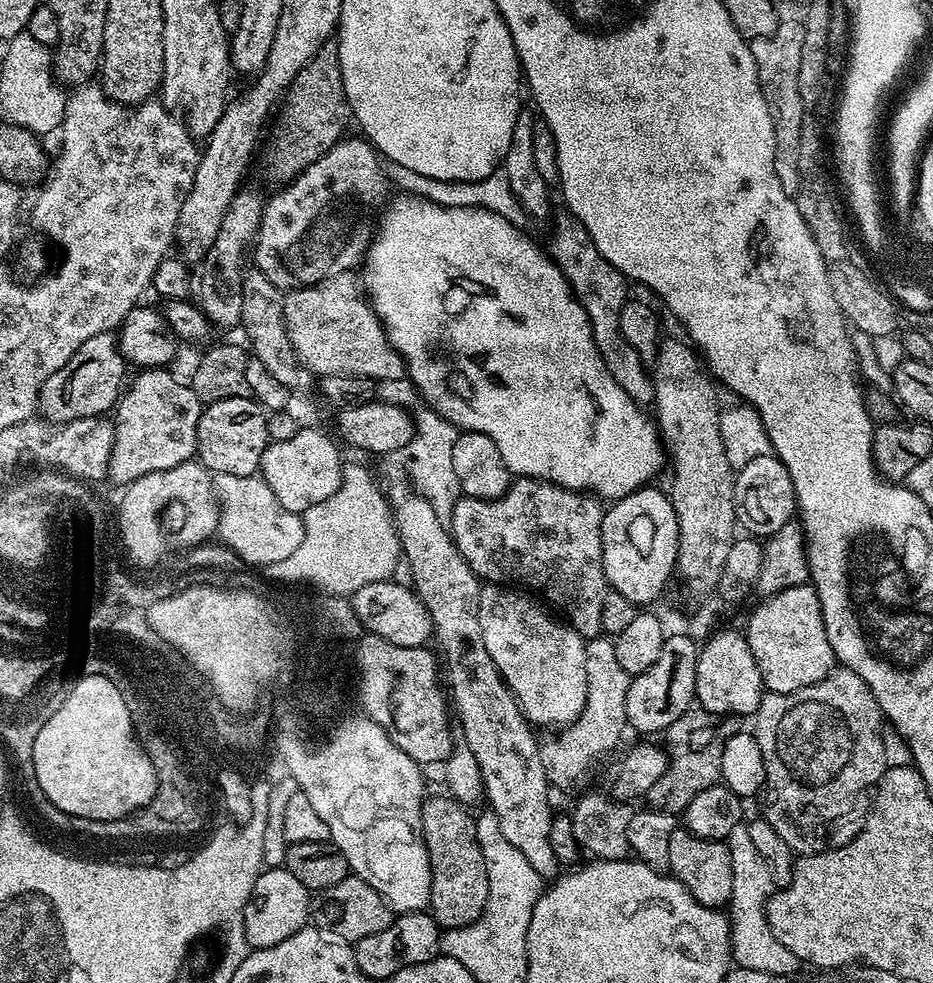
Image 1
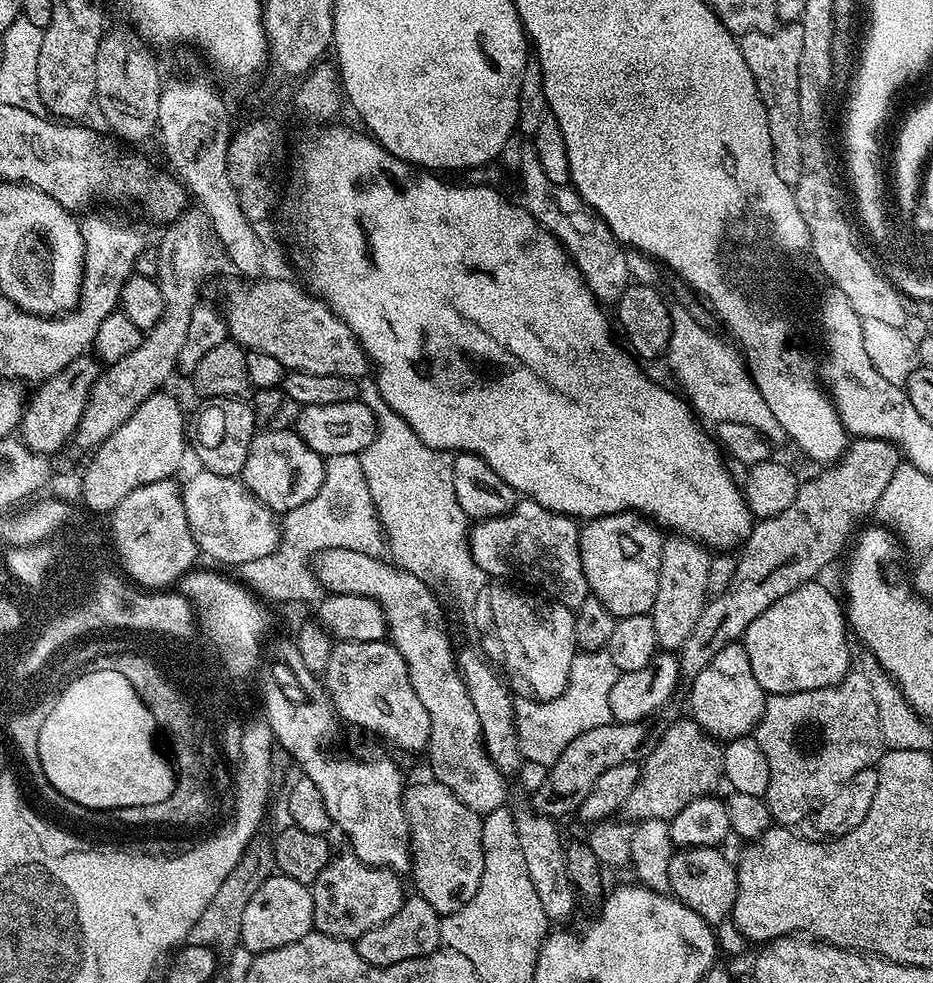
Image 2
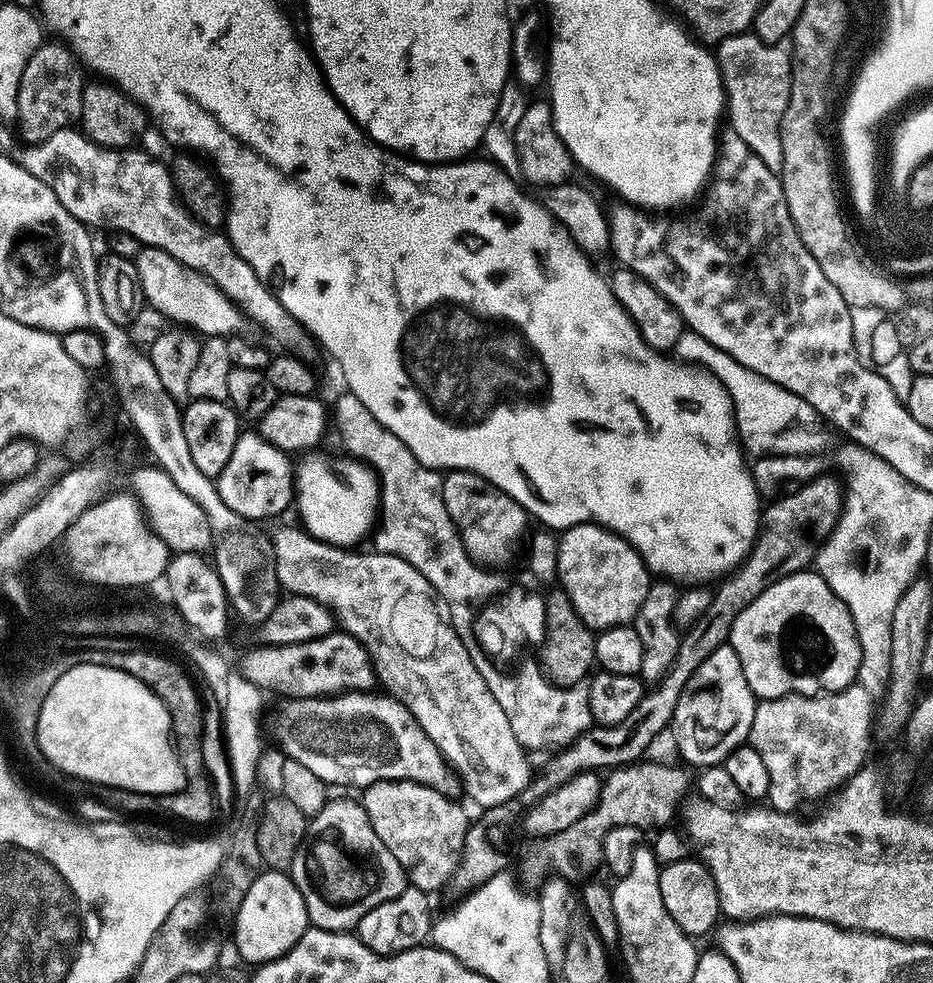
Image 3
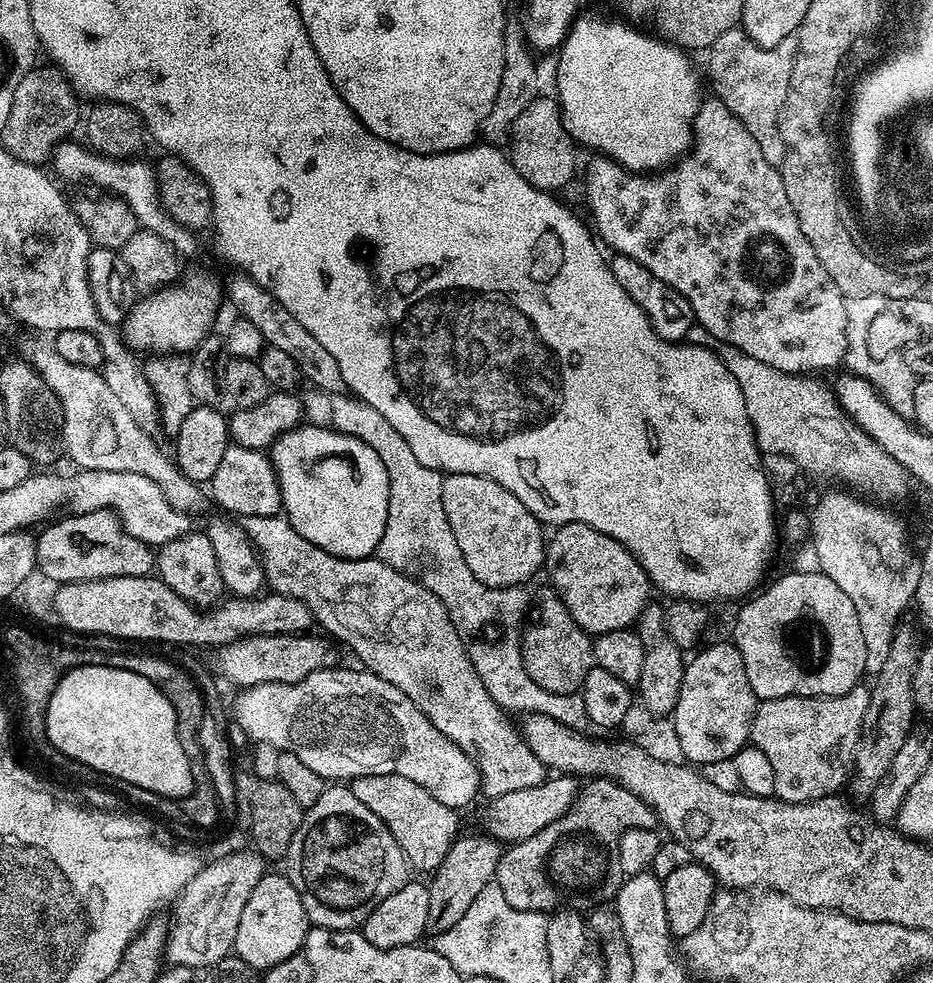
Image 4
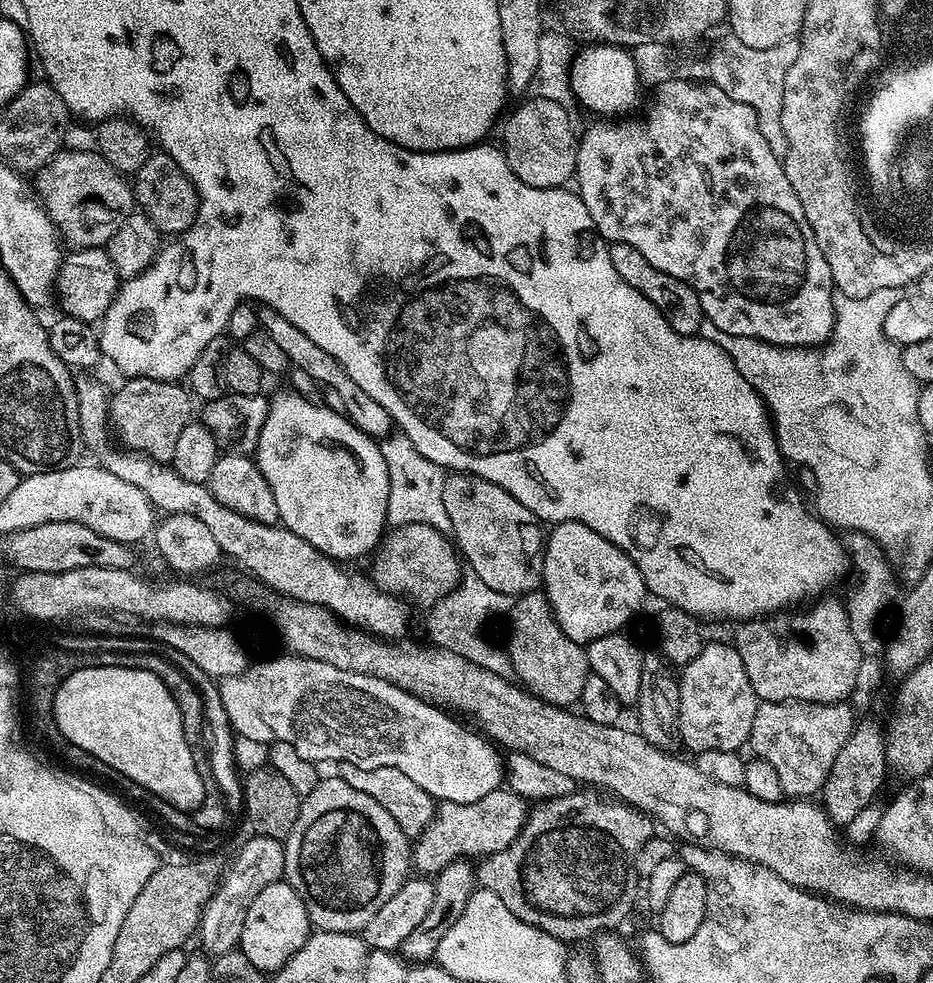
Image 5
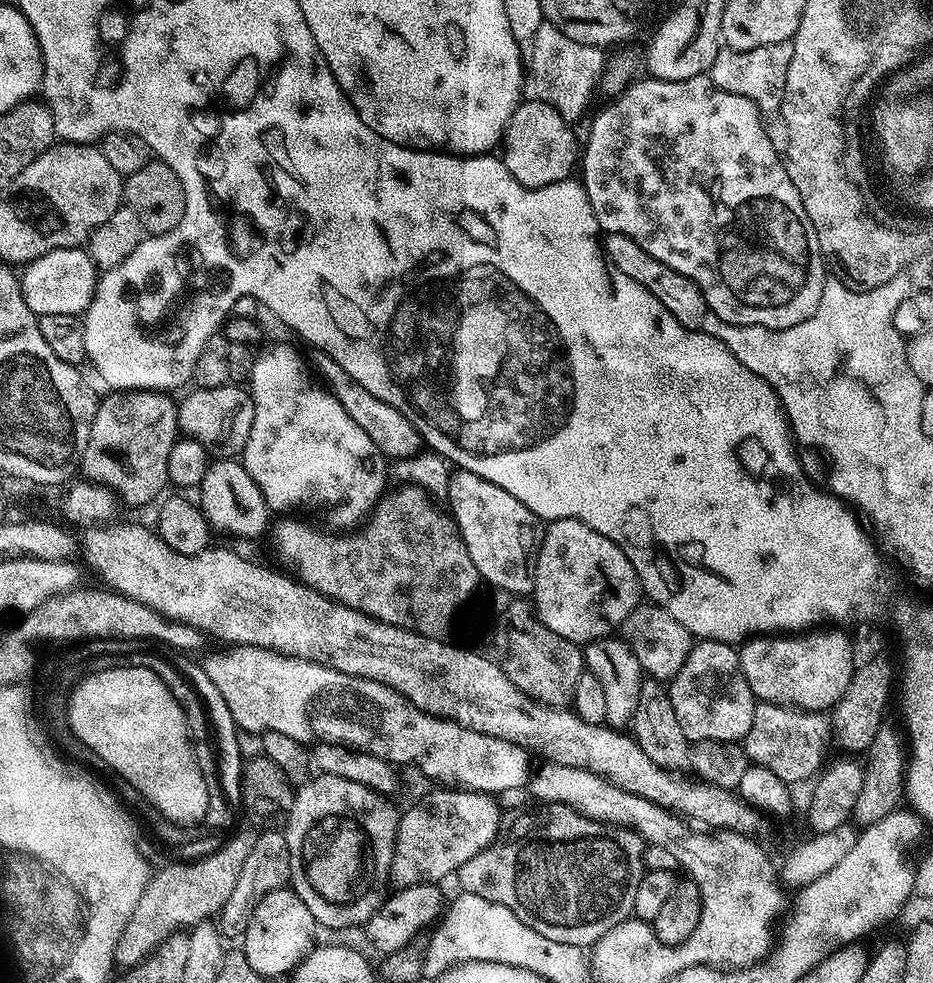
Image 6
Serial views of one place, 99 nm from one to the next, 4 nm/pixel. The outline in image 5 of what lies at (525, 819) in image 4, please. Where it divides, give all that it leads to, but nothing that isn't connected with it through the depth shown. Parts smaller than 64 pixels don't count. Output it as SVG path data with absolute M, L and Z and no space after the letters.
M497 790L486 794L486 798L478 798L476 804L444 804L435 809L435 817L427 828L419 835L414 844L414 864L421 868L421 873L437 874L448 864L461 858L492 856L495 852L506 850L525 831L524 819L528 816L529 801L514 794L510 790Z

